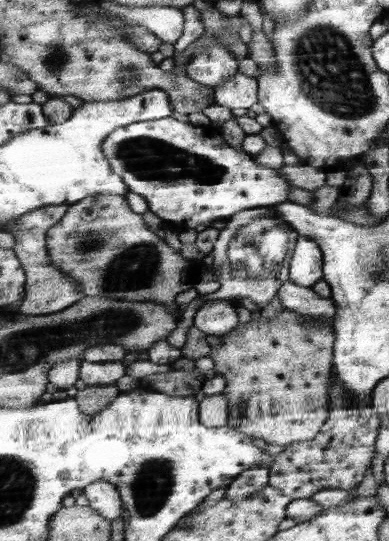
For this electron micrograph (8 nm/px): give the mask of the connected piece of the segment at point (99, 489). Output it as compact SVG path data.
M108 481L92 483L83 490L90 507L113 524L123 516L123 500L119 490Z

